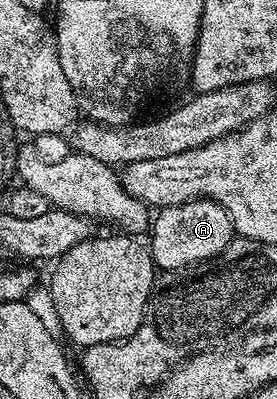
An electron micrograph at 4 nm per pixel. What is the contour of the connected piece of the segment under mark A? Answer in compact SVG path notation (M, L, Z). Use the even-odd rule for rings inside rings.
M192 199L189 203L162 207L150 223L152 262L161 272L180 271L213 259L234 238L232 222L213 199Z

